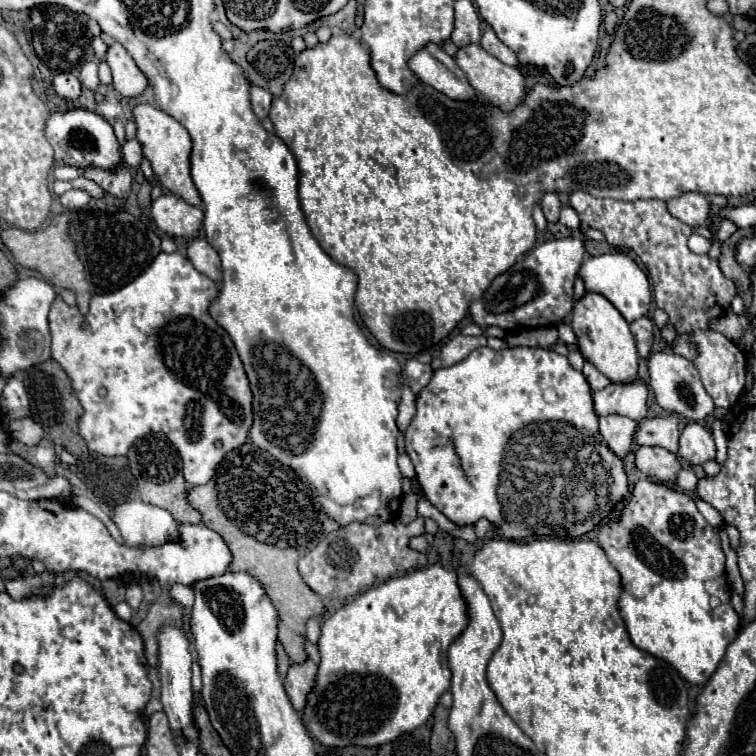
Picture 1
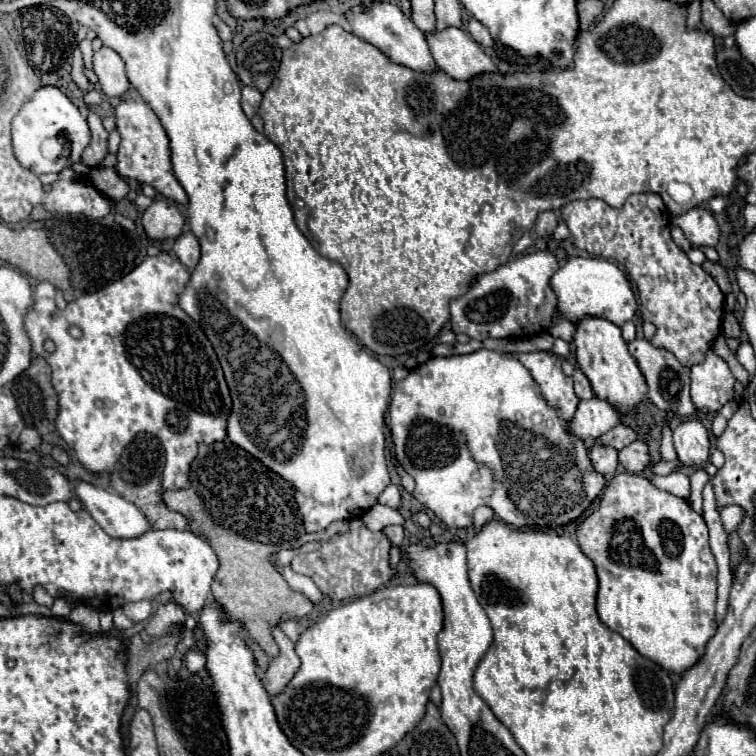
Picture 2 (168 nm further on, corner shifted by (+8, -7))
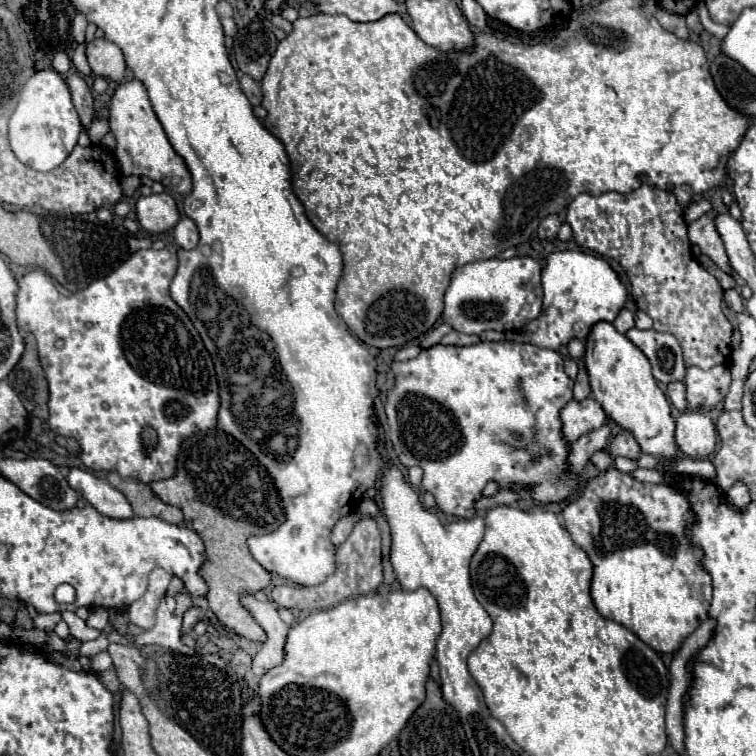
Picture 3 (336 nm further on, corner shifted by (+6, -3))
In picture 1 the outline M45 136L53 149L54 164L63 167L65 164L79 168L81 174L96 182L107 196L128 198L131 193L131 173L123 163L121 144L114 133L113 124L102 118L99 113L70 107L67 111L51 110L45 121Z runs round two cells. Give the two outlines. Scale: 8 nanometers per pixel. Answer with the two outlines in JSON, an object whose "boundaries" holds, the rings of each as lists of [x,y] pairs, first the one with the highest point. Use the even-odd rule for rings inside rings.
{"boundaries":[[[[70,107],[67,111],[51,110],[45,121],[45,136],[53,149],[54,164],[65,164],[84,171],[85,168],[103,168],[113,171],[123,161],[121,144],[114,133],[113,124],[102,118],[99,113]]],[[[123,162],[113,171],[91,167],[85,168],[84,171],[81,171],[81,174],[96,182],[104,192],[107,192],[108,197],[111,197],[111,194],[114,198],[132,196],[131,173]]]]}

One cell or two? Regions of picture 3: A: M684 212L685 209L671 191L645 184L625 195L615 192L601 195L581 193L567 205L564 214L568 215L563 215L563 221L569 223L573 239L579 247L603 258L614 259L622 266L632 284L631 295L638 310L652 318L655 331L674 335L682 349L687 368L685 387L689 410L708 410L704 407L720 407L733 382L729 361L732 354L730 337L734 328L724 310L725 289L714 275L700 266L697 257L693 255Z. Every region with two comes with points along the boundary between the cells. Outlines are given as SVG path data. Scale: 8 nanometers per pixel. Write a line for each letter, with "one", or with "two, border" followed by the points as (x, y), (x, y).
A: two, border (728, 364), (718, 363), (705, 369), (696, 365), (687, 368)

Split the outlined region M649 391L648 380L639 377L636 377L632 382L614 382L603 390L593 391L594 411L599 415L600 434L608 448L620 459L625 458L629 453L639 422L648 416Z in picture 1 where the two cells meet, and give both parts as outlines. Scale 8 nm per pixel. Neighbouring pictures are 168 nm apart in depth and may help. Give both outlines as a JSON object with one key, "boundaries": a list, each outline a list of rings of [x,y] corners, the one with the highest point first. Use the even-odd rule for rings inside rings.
{"boundaries":[[[[636,377],[632,382],[611,383],[600,391],[593,391],[594,411],[599,416],[622,415],[637,424],[648,416],[648,380]]],[[[613,413],[599,416],[599,428],[608,448],[620,459],[625,458],[635,439],[638,424],[632,418]]]]}

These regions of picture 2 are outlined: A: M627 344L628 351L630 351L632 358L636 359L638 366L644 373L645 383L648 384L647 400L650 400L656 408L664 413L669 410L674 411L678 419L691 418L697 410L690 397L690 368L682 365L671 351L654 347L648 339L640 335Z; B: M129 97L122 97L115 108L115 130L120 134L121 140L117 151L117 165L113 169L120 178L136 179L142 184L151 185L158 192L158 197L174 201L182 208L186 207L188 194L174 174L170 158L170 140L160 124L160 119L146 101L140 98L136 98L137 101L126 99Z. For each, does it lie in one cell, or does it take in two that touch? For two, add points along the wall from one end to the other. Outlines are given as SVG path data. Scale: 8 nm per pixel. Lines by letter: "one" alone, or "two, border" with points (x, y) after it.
A: one
B: one

